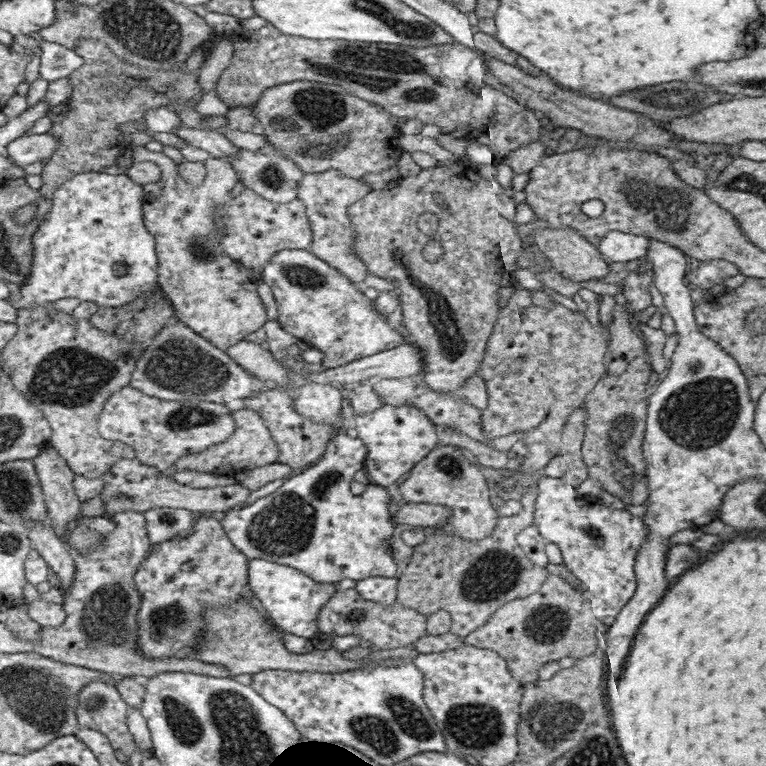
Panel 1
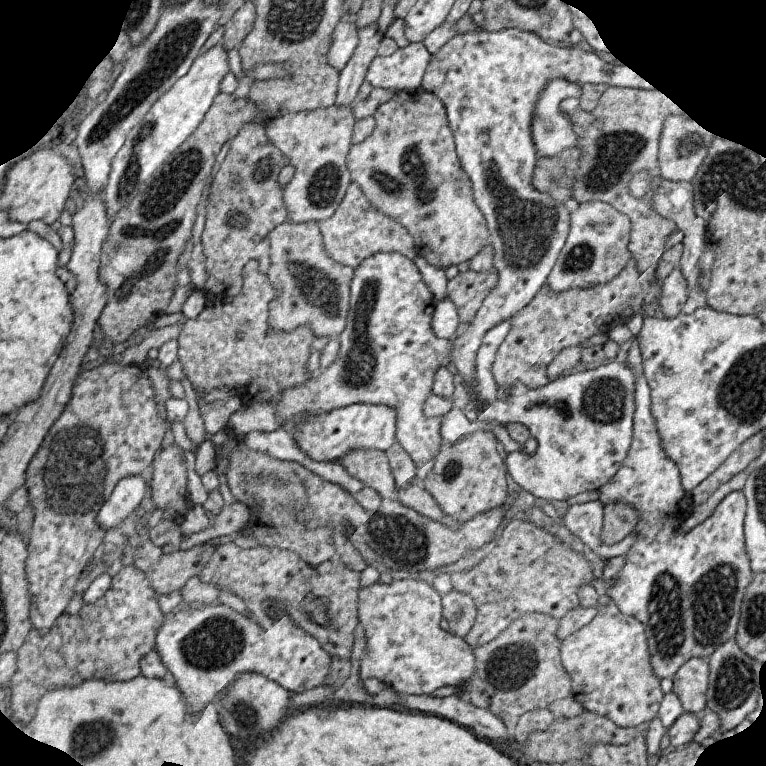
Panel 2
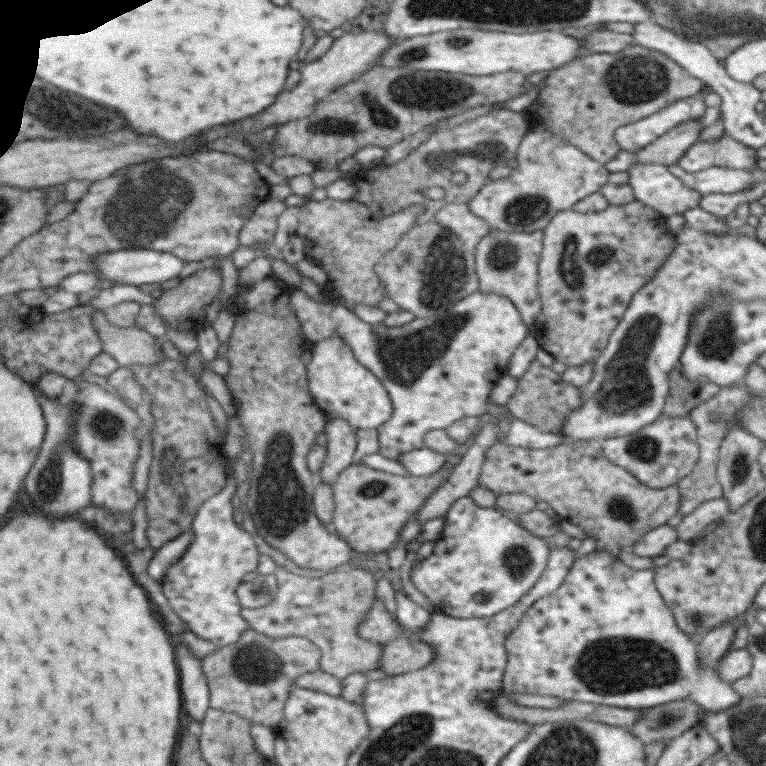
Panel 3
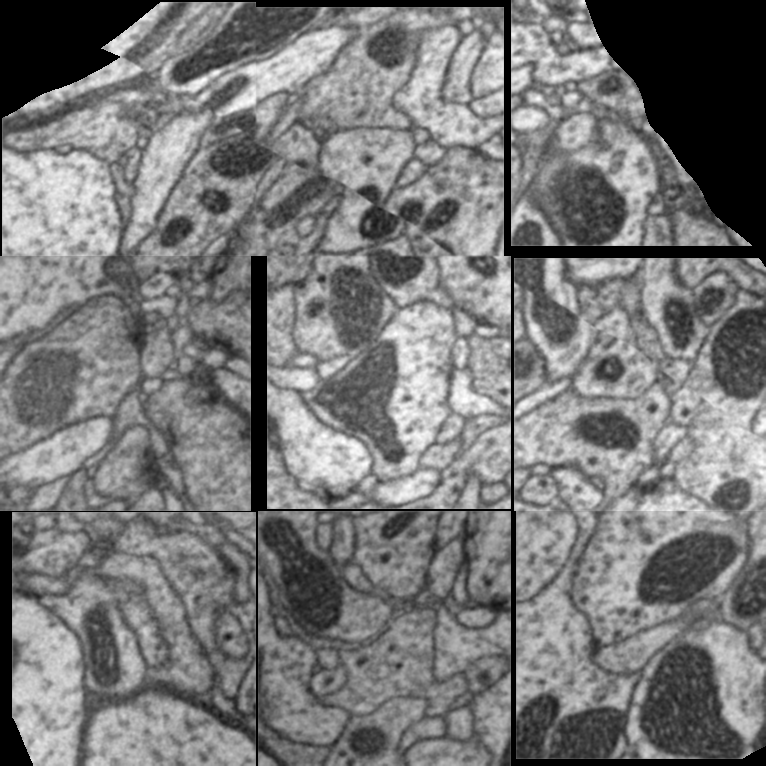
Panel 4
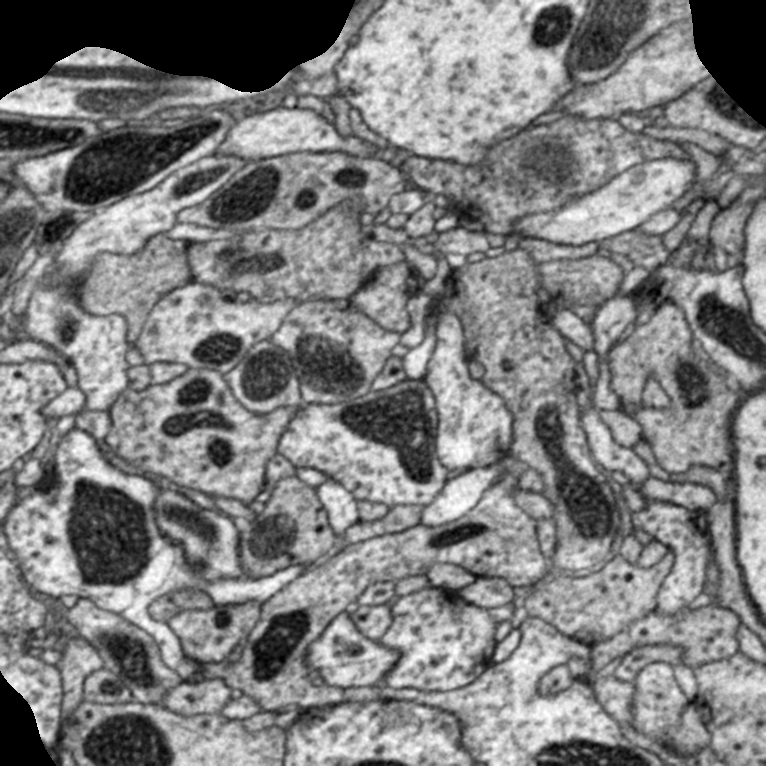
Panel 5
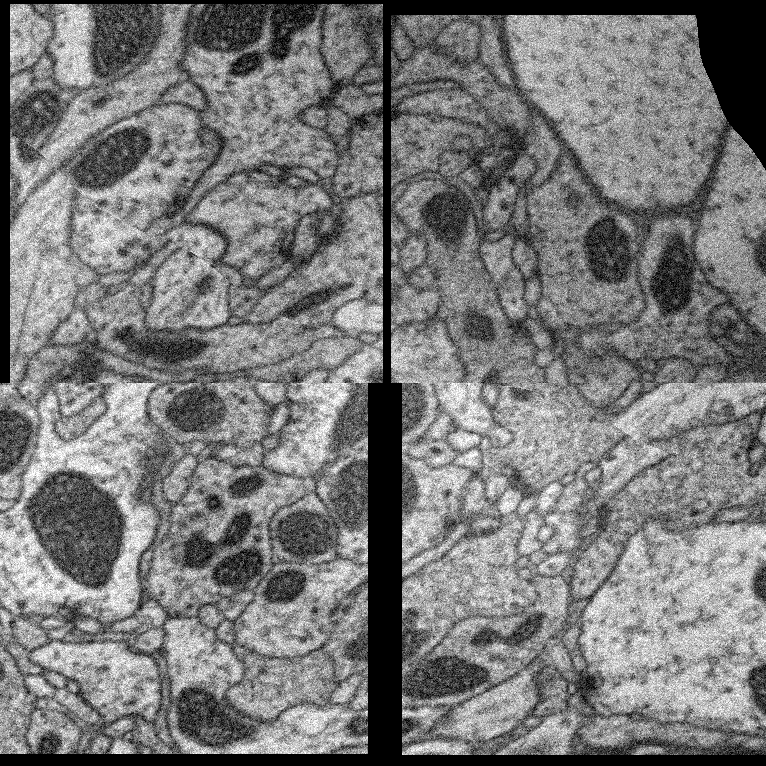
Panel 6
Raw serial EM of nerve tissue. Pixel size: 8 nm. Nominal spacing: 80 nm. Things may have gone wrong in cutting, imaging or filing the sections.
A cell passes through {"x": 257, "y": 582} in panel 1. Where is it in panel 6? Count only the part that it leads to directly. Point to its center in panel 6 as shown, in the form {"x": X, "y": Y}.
{"x": 251, "y": 46}

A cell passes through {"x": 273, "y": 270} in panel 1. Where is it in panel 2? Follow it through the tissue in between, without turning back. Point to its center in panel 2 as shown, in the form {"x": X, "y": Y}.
{"x": 390, "y": 353}

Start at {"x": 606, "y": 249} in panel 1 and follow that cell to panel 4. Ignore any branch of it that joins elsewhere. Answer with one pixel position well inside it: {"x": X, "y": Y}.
{"x": 45, "y": 461}

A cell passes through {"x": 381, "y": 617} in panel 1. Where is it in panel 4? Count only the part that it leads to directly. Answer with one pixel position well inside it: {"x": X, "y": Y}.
{"x": 488, "y": 670}

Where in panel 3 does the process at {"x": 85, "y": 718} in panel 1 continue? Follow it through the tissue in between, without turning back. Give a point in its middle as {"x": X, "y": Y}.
{"x": 680, "y": 757}

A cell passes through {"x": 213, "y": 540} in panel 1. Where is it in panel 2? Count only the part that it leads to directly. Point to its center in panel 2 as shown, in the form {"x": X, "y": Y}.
{"x": 716, "y": 380}

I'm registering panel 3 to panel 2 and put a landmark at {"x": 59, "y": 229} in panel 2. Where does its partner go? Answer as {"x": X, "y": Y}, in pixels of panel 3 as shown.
{"x": 319, "y": 38}

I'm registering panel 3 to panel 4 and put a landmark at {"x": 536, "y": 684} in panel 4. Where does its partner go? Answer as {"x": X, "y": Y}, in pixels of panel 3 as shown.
{"x": 427, "y": 699}

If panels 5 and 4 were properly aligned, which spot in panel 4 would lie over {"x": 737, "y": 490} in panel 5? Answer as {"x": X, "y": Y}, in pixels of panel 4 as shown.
{"x": 227, "y": 721}

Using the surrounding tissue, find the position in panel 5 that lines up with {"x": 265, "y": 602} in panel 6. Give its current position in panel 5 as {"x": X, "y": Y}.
{"x": 191, "y": 350}

